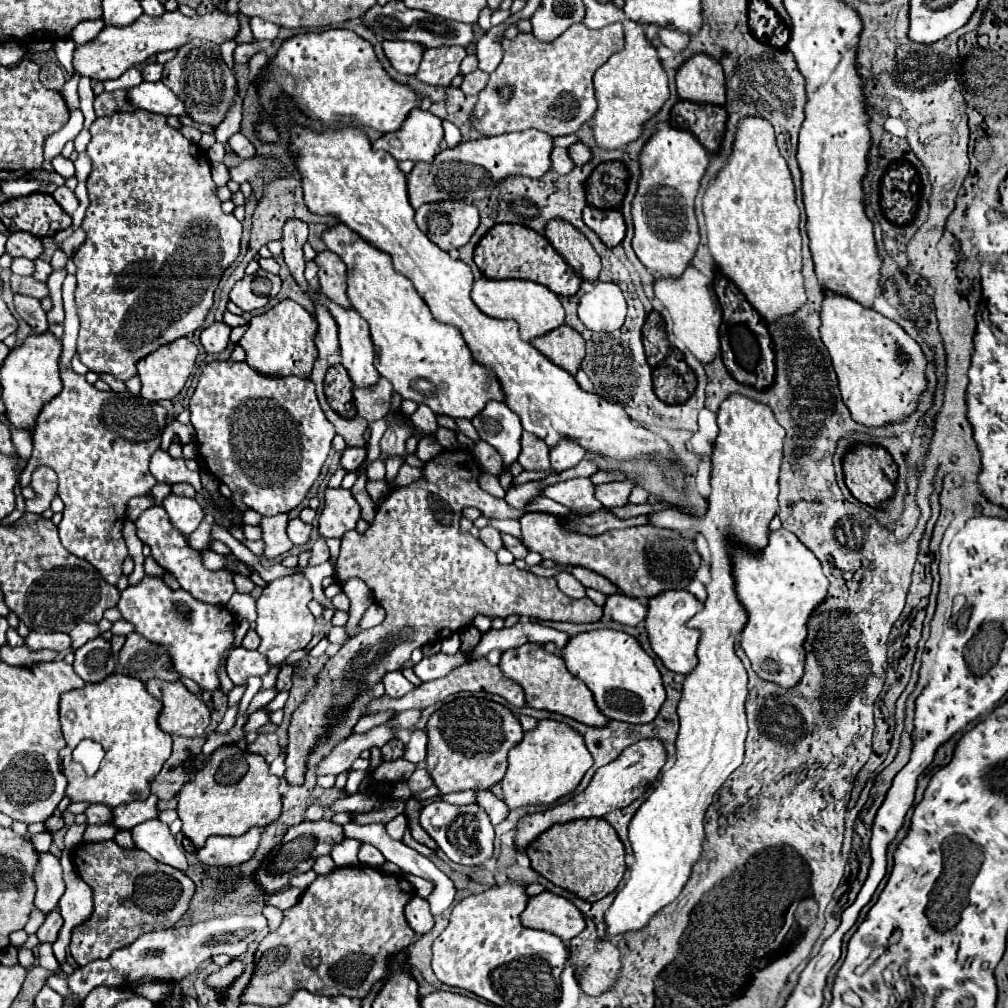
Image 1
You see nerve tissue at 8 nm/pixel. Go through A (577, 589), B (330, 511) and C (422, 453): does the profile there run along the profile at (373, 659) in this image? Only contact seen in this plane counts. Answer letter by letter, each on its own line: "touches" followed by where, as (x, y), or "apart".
A: touches (565, 593)
B: touches (347, 531)
C: touches (434, 456)

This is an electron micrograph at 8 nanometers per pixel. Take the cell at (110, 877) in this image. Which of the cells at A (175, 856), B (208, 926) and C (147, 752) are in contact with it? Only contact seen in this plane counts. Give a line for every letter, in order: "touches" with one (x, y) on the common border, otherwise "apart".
A: touches (158, 860)
B: touches (128, 944)
C: apart

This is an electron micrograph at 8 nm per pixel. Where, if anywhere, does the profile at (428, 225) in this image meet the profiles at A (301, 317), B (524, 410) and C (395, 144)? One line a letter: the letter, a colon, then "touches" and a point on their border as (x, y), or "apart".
A: apart
B: touches (427, 235)
C: apart

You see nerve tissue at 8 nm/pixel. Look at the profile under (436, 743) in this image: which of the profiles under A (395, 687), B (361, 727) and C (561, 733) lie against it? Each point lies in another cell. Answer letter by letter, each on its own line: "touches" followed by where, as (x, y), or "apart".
A: apart
B: apart
C: touches (507, 756)

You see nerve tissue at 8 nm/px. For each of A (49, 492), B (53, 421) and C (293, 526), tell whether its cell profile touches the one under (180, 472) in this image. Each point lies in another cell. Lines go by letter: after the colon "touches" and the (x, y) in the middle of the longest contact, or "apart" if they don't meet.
A: apart
B: touches (148, 466)
C: apart

